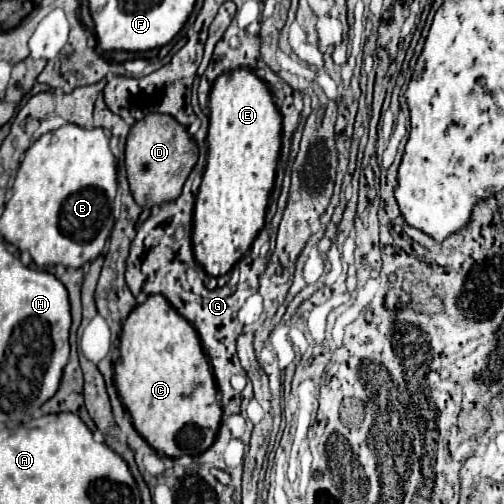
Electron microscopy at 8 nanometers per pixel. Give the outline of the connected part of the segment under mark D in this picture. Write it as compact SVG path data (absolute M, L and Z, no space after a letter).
M158 112L146 114L130 128L124 164L130 190L138 206L152 208L162 202L176 200L196 162L198 162L198 144L174 116Z

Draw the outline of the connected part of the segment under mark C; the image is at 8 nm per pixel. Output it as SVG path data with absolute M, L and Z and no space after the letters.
M154 294L124 320L118 350L120 358L114 364L116 388L140 436L156 452L164 452L170 458L206 452L216 440L222 406L218 404L216 380L194 326L162 294Z

